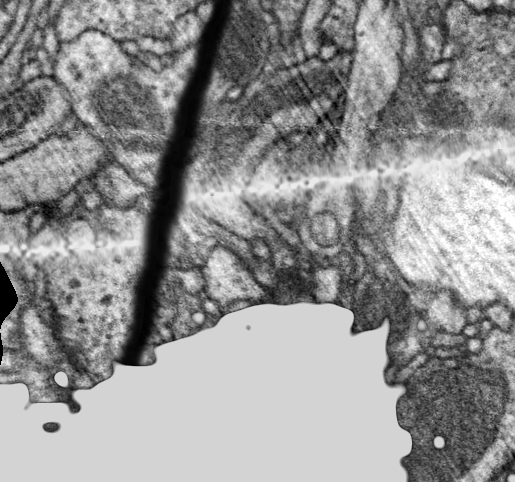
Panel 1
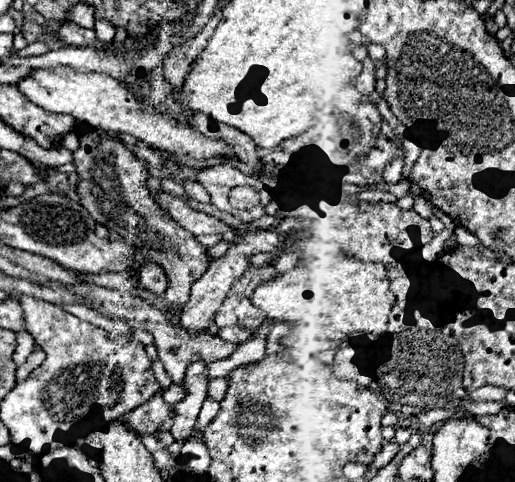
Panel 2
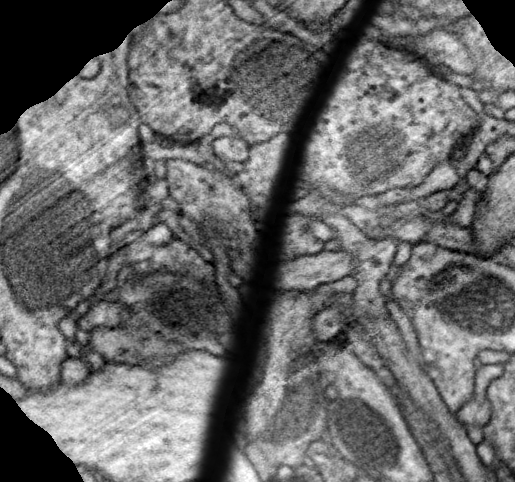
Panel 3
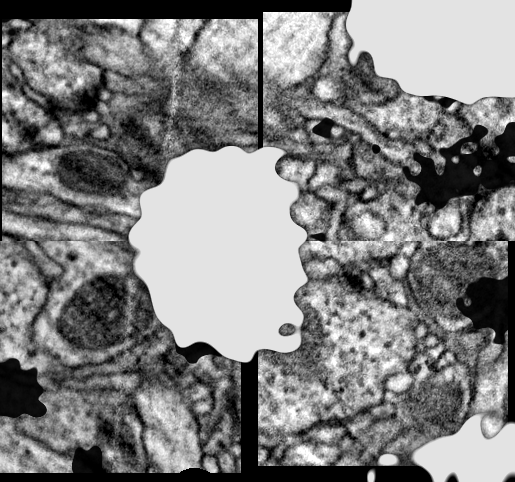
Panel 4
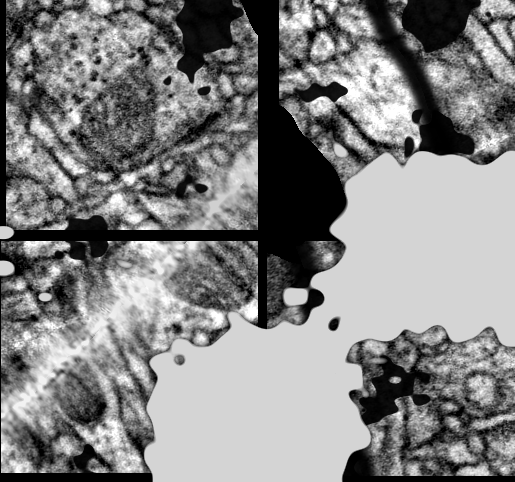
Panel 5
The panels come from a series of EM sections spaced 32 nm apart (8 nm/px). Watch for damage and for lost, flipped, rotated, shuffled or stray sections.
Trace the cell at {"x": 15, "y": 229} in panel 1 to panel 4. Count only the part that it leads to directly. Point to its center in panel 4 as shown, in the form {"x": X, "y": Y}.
{"x": 206, "y": 425}

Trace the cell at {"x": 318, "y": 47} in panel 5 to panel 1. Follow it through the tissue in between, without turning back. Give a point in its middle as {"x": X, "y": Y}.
{"x": 497, "y": 315}

